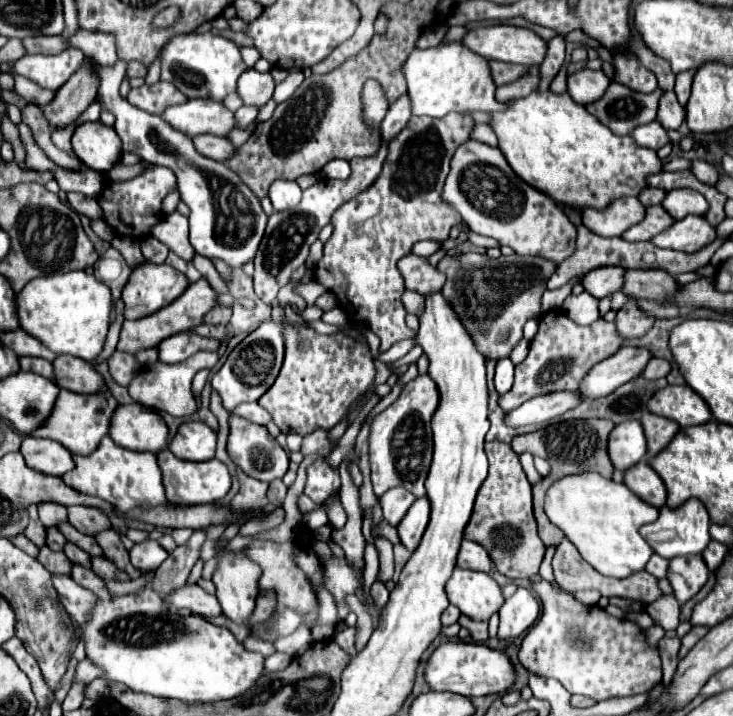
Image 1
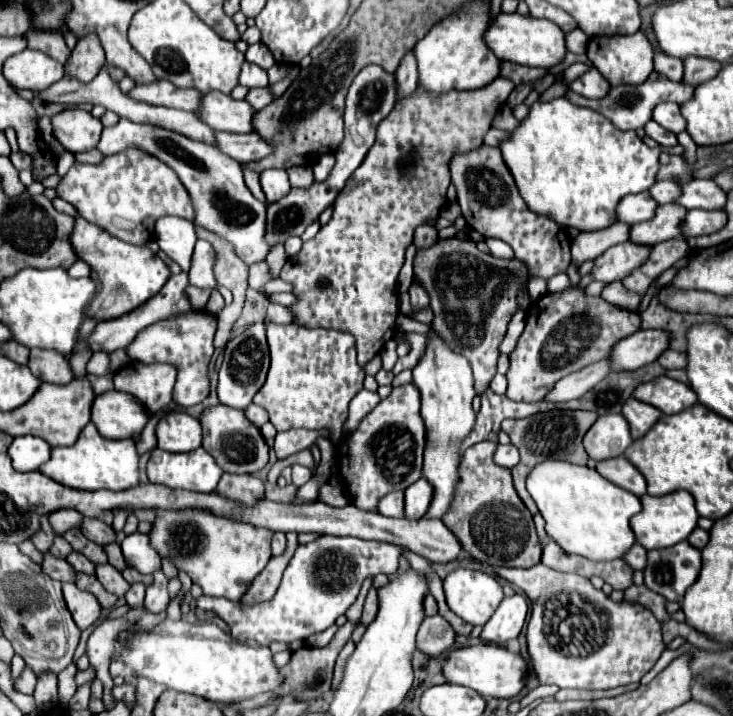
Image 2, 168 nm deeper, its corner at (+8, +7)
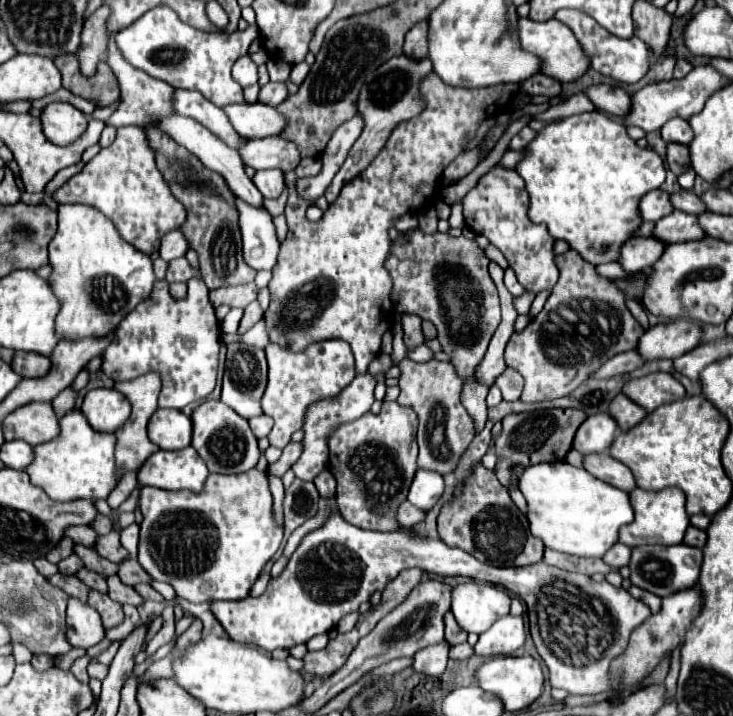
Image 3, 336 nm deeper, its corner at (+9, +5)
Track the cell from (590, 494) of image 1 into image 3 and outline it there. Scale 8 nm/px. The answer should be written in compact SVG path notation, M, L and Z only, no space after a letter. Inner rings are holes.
M564 460L556 462L540 462L534 466L528 466L524 474L520 476L520 490L528 502L528 522L530 522L530 532L532 536L540 538L546 548L558 550L564 554L574 554L574 556L596 556L600 558L614 542L618 542L618 530L620 526L632 522L634 512L630 506L630 498L626 492L594 478L588 474L584 468L574 468Z

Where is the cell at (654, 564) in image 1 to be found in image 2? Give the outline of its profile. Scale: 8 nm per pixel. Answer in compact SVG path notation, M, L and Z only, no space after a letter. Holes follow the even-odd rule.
M635 544L635 548L631 548L631 552L623 556L623 560L627 560L627 564L631 564L631 568L635 570L643 570L647 566L647 550L641 544Z

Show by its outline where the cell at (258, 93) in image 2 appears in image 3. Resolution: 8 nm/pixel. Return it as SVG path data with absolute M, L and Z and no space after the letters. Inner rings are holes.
M268 82L260 90L260 102L266 102L270 106L278 106L288 96L288 88L284 82Z

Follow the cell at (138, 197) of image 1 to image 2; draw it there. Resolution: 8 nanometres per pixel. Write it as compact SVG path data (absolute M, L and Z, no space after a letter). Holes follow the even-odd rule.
M135 150L105 156L97 166L73 164L63 176L57 196L71 202L87 222L97 224L123 242L139 246L153 238L153 226L159 216L173 214L191 220L191 200L187 200L187 190L179 184L175 172L161 160L155 160L155 156Z

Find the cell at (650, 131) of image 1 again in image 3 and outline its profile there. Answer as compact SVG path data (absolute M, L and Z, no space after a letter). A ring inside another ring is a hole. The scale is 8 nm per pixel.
M668 144L668 166L670 166L670 170L672 170L676 176L688 172L688 170L692 168L688 146Z

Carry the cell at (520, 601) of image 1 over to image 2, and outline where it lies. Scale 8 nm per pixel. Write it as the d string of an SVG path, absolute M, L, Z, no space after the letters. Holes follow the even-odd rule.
M523 594L505 596L499 608L493 612L489 622L483 626L481 638L485 642L503 644L511 638L517 638L527 616L527 598Z

